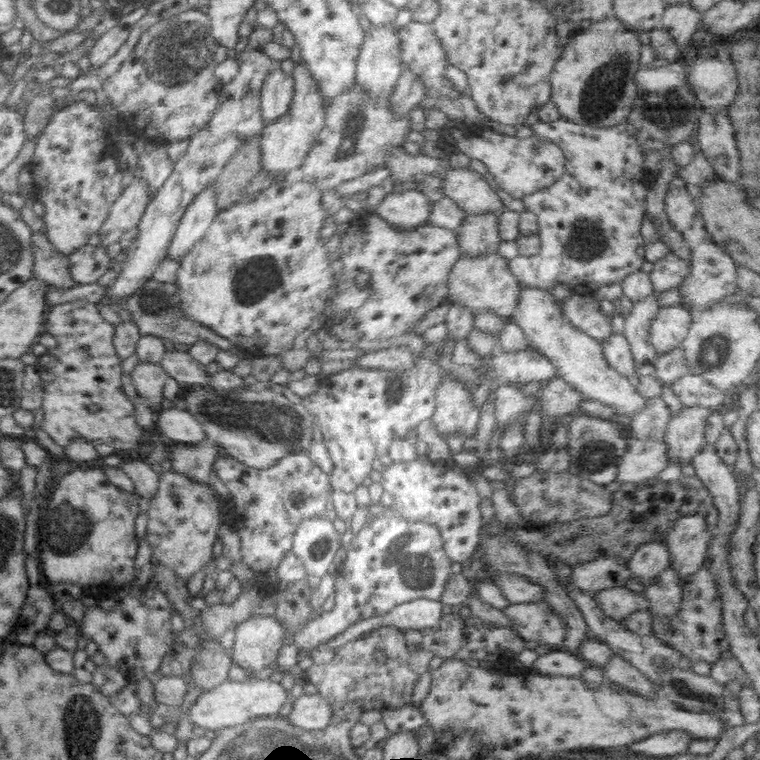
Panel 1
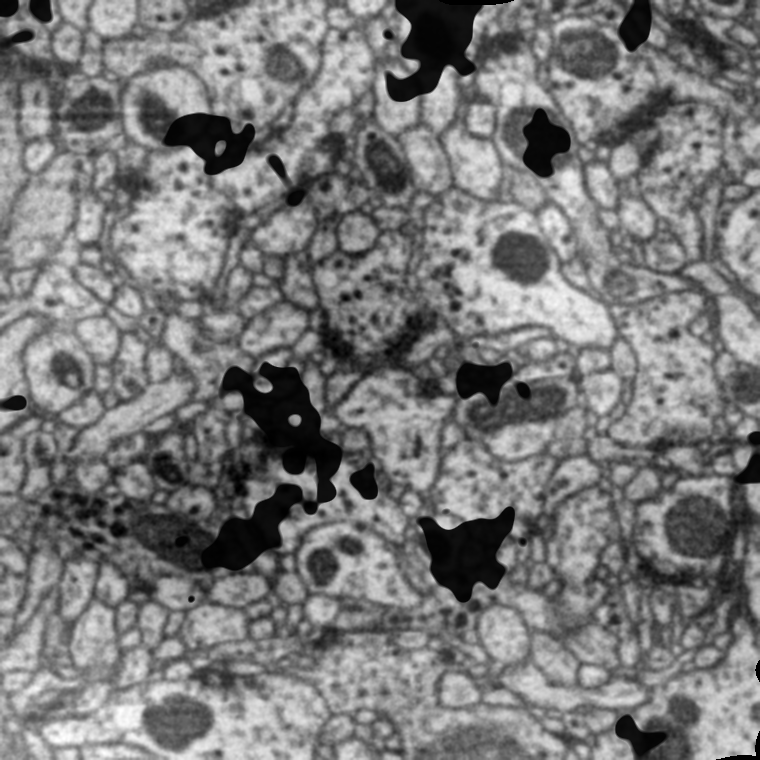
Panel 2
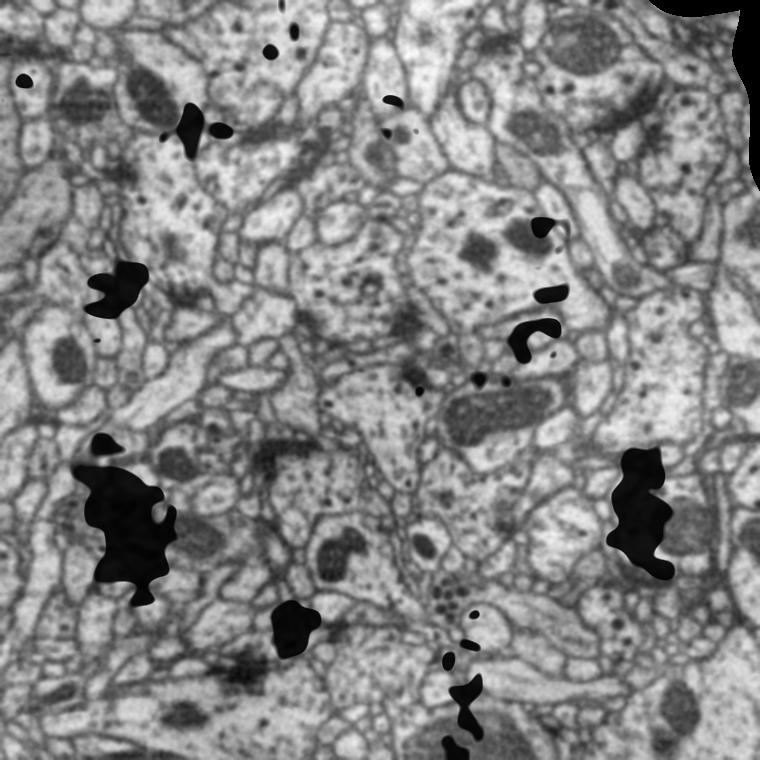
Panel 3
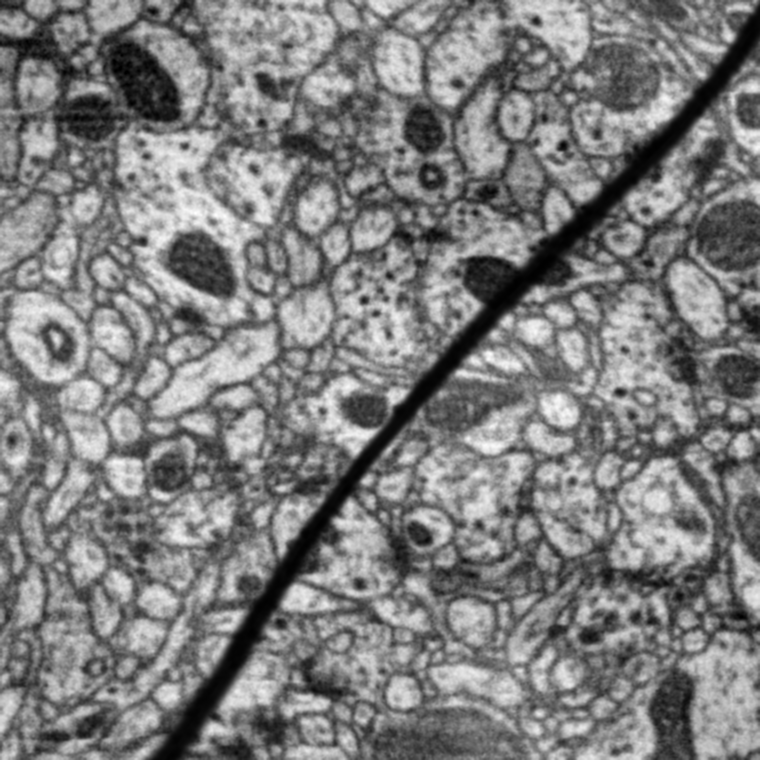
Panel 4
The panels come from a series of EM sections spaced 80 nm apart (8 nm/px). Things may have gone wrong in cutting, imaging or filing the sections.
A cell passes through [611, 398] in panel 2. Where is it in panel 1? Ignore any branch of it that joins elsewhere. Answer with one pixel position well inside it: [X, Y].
[146, 380]

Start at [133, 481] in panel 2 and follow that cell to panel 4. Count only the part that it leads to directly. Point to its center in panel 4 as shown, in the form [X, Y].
[127, 476]

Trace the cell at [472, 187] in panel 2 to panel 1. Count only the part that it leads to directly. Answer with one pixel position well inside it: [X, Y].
[285, 143]

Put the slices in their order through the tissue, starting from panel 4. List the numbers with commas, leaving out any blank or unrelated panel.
4, 1, 3, 2

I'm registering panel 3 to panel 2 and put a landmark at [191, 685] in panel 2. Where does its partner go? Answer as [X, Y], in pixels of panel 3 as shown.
[199, 680]

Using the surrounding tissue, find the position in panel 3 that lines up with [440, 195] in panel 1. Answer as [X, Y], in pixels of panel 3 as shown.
[308, 208]

